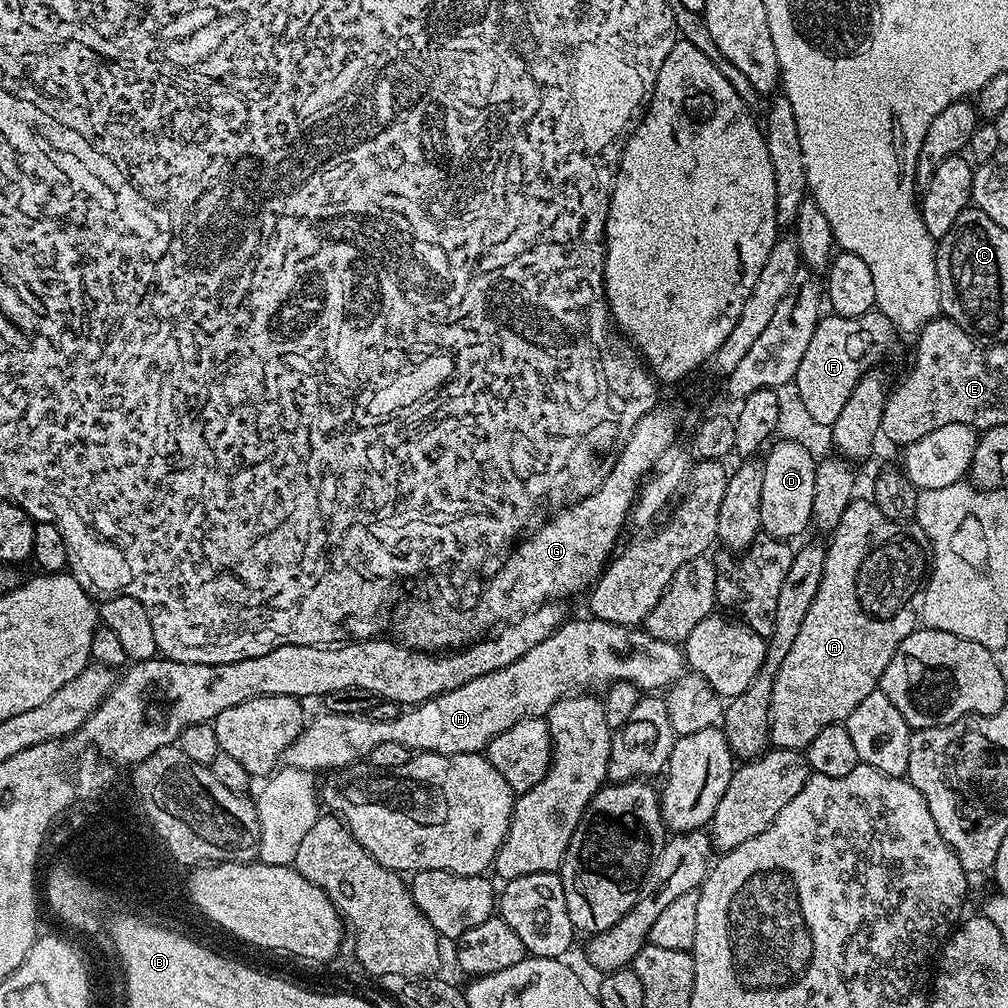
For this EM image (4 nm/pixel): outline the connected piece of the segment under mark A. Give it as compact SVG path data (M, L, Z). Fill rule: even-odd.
M854 498L846 506L842 518L838 522L836 529L830 534L832 541L826 544L826 566L822 568L822 582L818 582L818 594L814 594L814 602L810 605L810 610L806 613L806 618L802 622L802 630L798 630L798 638L794 638L794 646L790 646L786 653L786 662L778 670L774 680L774 690L772 691L772 705L770 706L770 720L768 722L768 734L771 743L777 748L795 748L797 750L807 749L810 742L814 742L814 737L826 726L831 724L844 724L848 715L866 698L866 694L877 691L880 687L880 679L890 666L890 658L894 658L894 650L918 627L918 617L920 615L920 599L922 596L922 585L930 572L930 545L928 536L915 522L901 522L891 520L879 509L871 499L860 500Z

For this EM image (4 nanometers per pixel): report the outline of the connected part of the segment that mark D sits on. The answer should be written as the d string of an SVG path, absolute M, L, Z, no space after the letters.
M781 438L777 439L767 452L768 457L763 457L762 460L764 477L762 478L760 526L769 536L775 536L778 540L791 541L792 536L800 536L804 531L809 531L812 523L818 460L812 457L810 451L806 450L800 442Z

